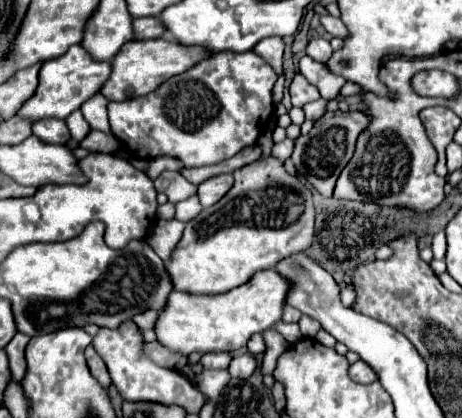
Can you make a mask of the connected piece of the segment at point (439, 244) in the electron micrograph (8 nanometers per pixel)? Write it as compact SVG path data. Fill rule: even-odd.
M438 232L434 236L432 250L434 250L434 258L436 260L444 260L444 256L446 256L446 236L444 236L444 232Z

